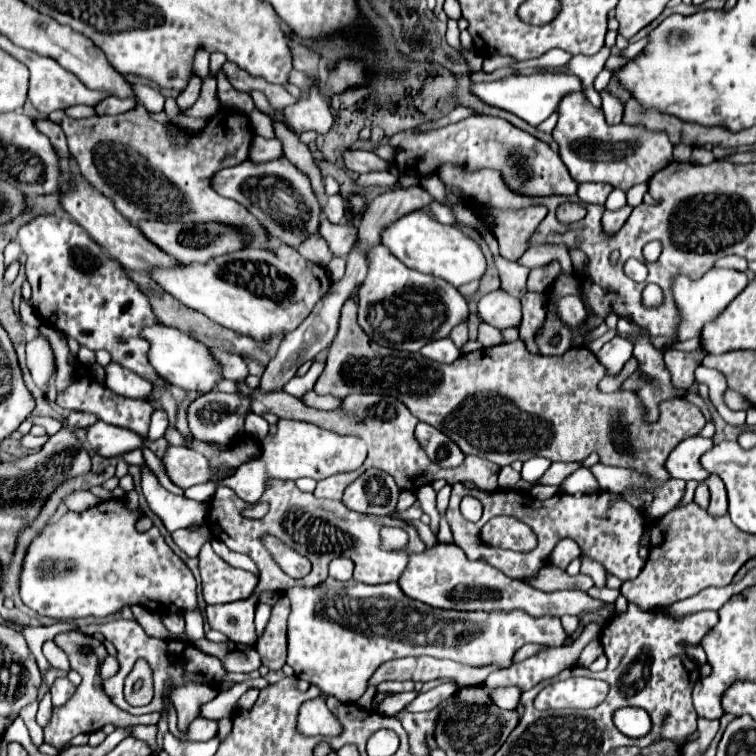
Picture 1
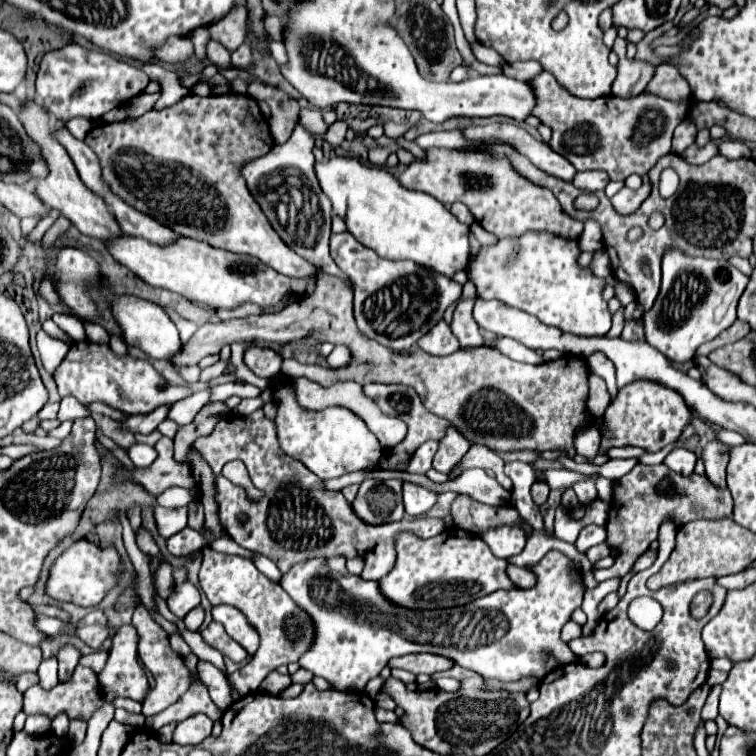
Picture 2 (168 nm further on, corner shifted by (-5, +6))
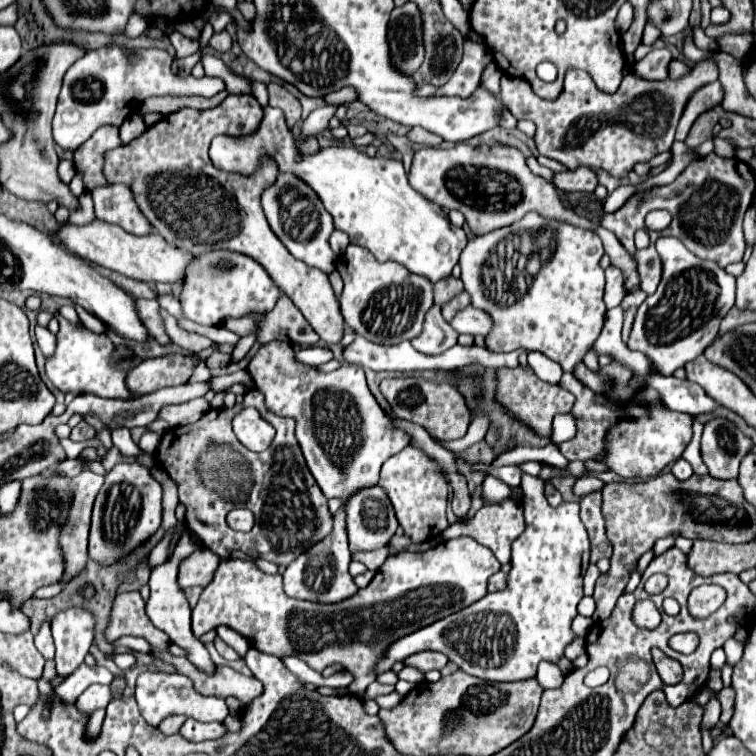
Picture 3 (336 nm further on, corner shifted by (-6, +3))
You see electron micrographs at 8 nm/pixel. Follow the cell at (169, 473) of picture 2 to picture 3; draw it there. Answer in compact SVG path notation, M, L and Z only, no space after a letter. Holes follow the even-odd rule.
M117 463L107 475L101 493L95 499L89 557L99 565L115 565L125 555L143 545L161 525L159 515L161 485L151 477L149 469L139 463Z

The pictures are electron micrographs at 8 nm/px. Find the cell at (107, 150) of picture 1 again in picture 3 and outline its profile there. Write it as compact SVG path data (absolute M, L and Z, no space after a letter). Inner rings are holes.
M229 95L219 107L209 109L209 111L181 109L177 113L167 115L157 125L149 127L139 139L131 141L129 145L109 151L105 155L105 177L109 177L109 181L113 183L131 185L139 209L145 213L153 229L169 245L185 253L195 253L195 255L205 253L209 249L233 249L259 261L267 269L267 273L273 277L275 285L297 305L297 309L303 313L303 317L321 337L321 341L325 341L327 345L337 345L343 339L345 321L341 317L337 297L331 289L327 275L321 273L319 269L309 269L301 261L293 259L289 251L285 249L285 245L277 241L275 233L269 229L269 223L265 221L265 215L261 209L261 193L275 183L277 167L273 163L265 163L253 177L233 177L233 173L221 173L219 169L213 169L213 163L209 161L207 151L209 151L213 137L249 135L253 133L253 129L257 129L261 117L263 117L263 109L253 95Z

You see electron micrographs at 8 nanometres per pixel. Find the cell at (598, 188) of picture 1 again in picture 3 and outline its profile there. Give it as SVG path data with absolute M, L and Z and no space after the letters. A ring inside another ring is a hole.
M579 167L575 171L563 171L553 175L553 185L565 193L585 191L591 193L597 187L597 177L589 167Z

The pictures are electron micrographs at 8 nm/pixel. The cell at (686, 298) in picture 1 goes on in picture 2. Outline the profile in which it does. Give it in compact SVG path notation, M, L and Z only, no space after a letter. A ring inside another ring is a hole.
M668 250L662 258L662 288L656 306L642 318L646 342L674 362L692 360L702 342L716 338L736 320L736 304L748 280L726 260L690 258L680 250Z

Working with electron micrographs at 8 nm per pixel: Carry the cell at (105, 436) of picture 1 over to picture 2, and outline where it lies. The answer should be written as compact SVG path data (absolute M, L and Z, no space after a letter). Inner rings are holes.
M160 406L160 410L152 412L152 414L140 414L140 416L128 416L124 420L120 420L120 428L128 430L132 434L150 434L158 428L158 424L166 418L170 406Z

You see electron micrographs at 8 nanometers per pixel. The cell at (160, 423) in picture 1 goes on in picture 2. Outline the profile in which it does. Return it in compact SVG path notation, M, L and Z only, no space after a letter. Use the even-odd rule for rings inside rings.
M210 386L204 388L204 390L200 390L200 392L194 392L192 396L188 396L184 400L172 404L170 406L170 412L168 412L168 418L174 420L180 426L182 424L188 424L190 418L196 416L196 412L210 400L210 396L212 396L212 388Z

